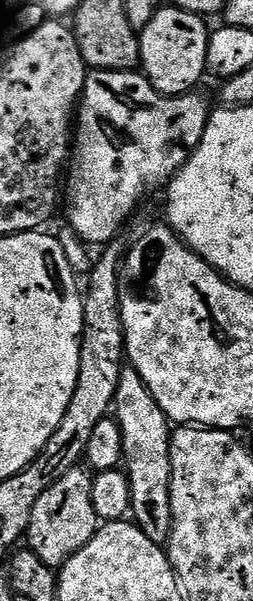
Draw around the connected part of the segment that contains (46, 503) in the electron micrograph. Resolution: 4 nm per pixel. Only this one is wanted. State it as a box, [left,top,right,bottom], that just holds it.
[27,466,99,570]

